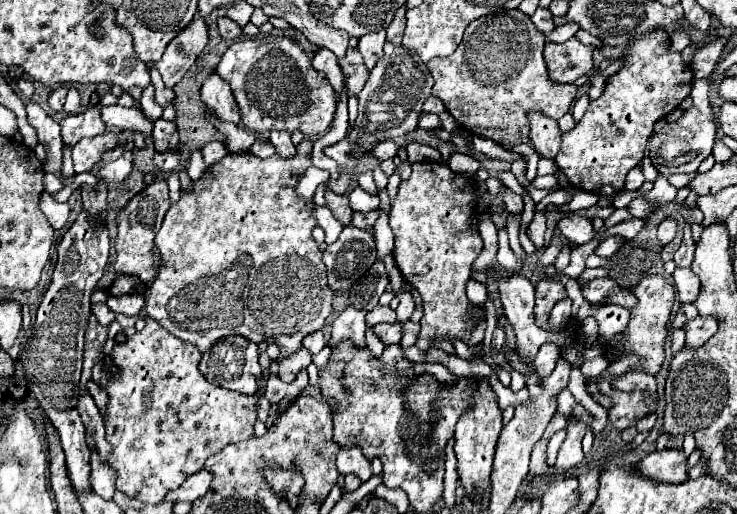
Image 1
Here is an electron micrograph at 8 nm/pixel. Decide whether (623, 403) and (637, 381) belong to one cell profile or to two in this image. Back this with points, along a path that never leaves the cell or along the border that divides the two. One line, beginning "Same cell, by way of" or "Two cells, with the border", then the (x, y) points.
Two cells, with the border (617, 377), (616, 380), (614, 380), (613, 385), (622, 392), (627, 392), (628, 394), (645, 393), (648, 396), (656, 394)

